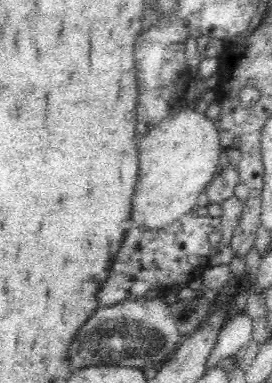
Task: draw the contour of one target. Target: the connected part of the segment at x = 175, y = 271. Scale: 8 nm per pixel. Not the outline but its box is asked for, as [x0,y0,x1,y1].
[97,213,221,307]

